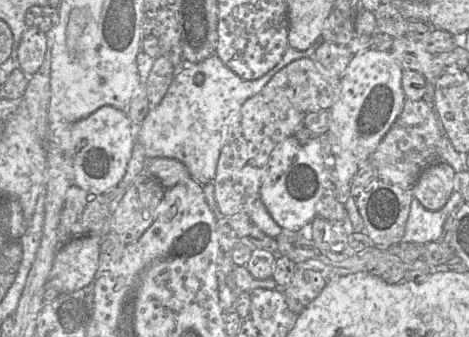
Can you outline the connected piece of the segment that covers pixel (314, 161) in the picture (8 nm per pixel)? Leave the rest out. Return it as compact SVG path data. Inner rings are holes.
M292 135L275 148L261 184L260 199L281 228L297 232L315 218L316 204L325 191L328 166L335 169L334 156L325 155L318 137L300 142Z

